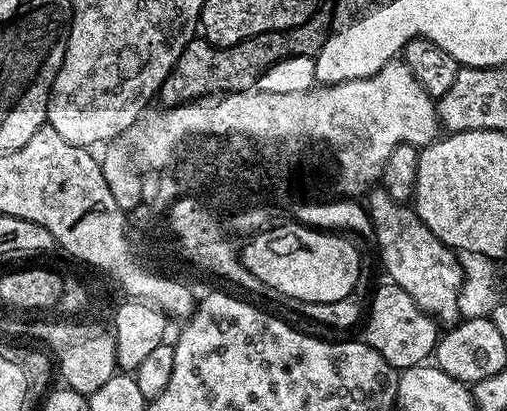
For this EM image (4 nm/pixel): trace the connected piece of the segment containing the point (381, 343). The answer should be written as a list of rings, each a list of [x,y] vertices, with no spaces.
[[[383,282],[383,287],[378,287],[368,299],[368,310],[364,315],[366,323],[366,335],[364,342],[388,365],[395,369],[417,367],[425,364],[433,356],[434,348],[437,347],[440,338],[440,327],[433,315],[422,311],[404,289],[400,289],[395,283]]]

